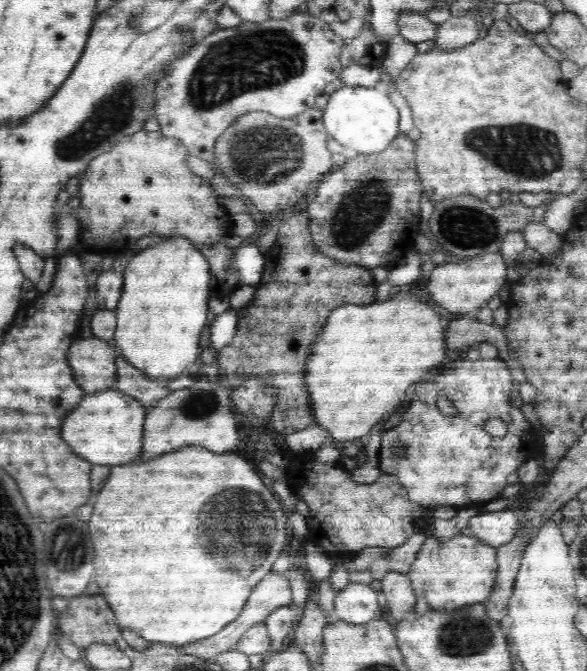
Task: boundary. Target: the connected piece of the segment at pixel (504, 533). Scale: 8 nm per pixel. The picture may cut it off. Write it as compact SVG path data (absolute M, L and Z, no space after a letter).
M518 508L503 509L479 513L470 518L466 531L493 547L508 544L519 530L523 510Z

